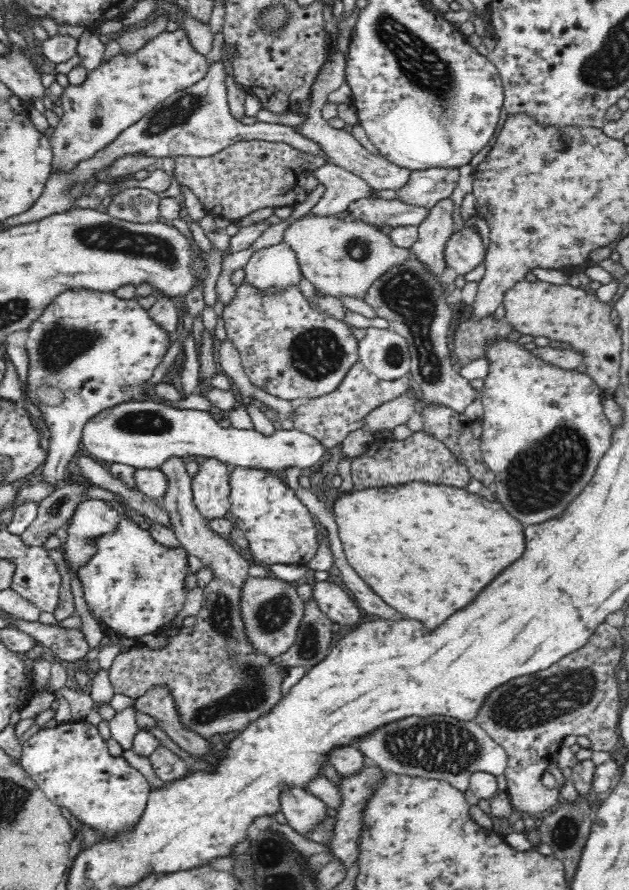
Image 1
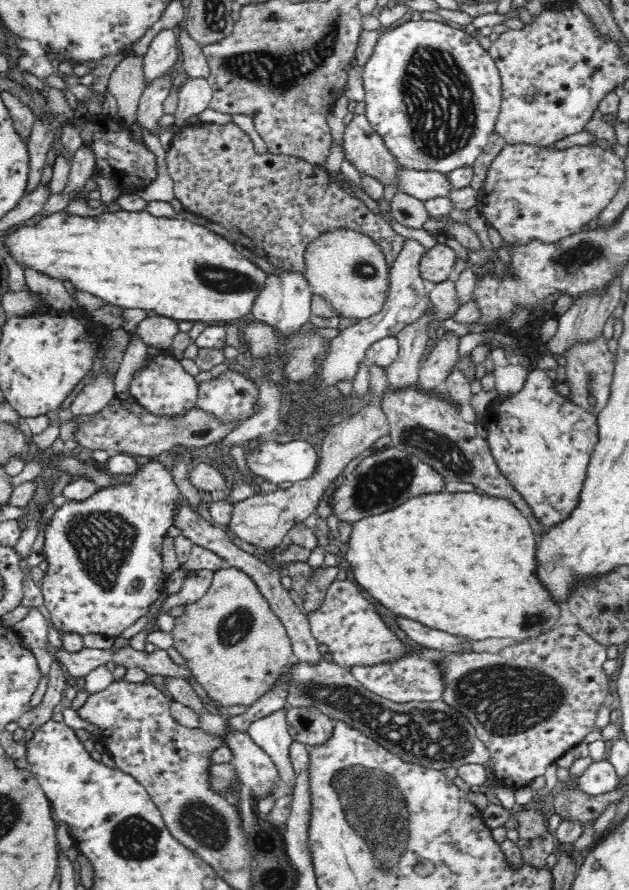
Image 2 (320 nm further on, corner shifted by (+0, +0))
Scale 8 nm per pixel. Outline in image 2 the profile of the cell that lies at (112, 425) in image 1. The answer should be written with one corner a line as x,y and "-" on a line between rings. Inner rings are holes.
270,440
246,456
247,468
274,484
303,481
312,476
319,462
314,446
304,440
293,440
282,446

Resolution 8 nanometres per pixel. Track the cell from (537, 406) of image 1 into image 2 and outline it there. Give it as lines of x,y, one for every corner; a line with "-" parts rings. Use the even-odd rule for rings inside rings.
538,368
529,372
522,390
512,396
503,396
488,407
487,413
490,414
490,424
486,426
489,432
487,439
495,464
523,496
523,500
527,501
543,526
548,528
558,526
563,519
570,516
575,506
578,506
589,461
599,442
597,416
570,402
568,397
554,392
553,381
545,370

